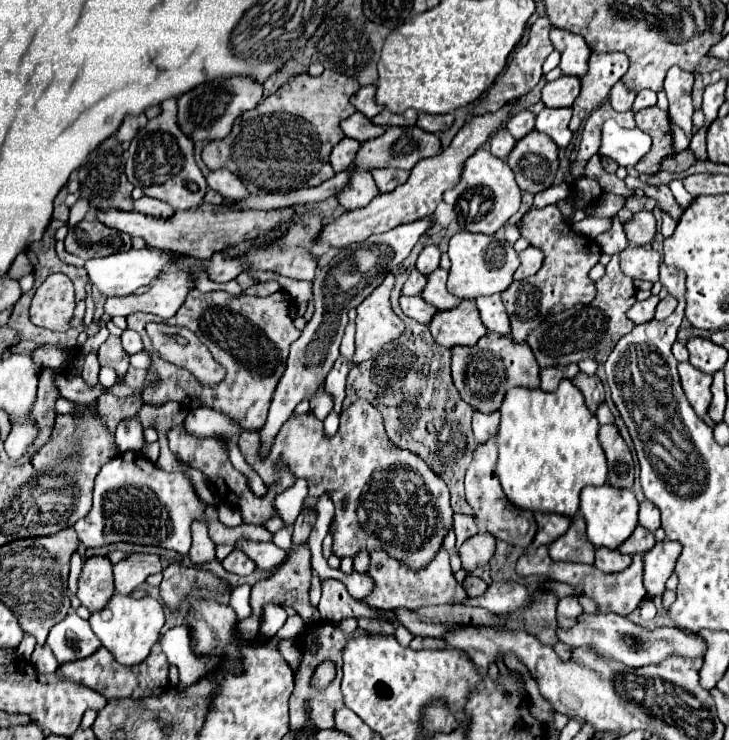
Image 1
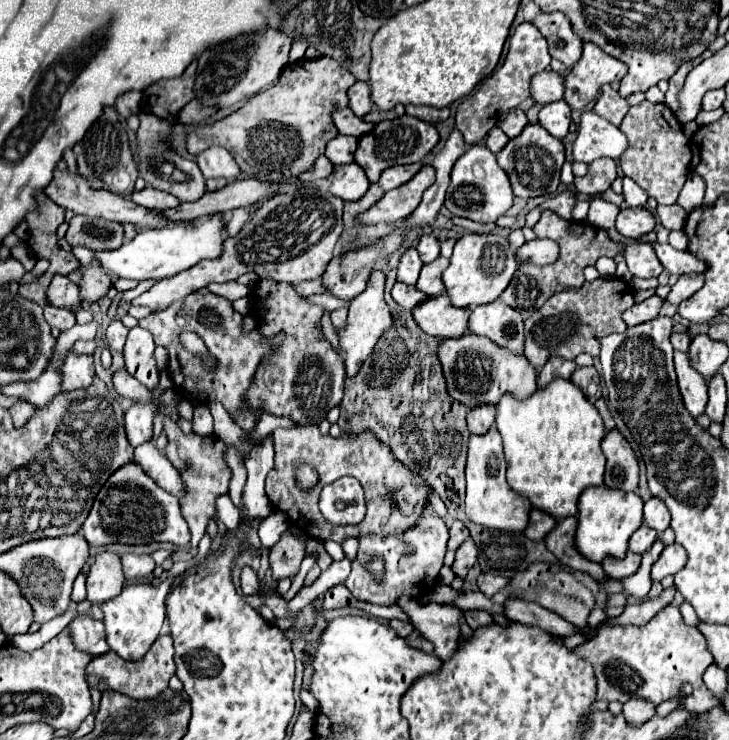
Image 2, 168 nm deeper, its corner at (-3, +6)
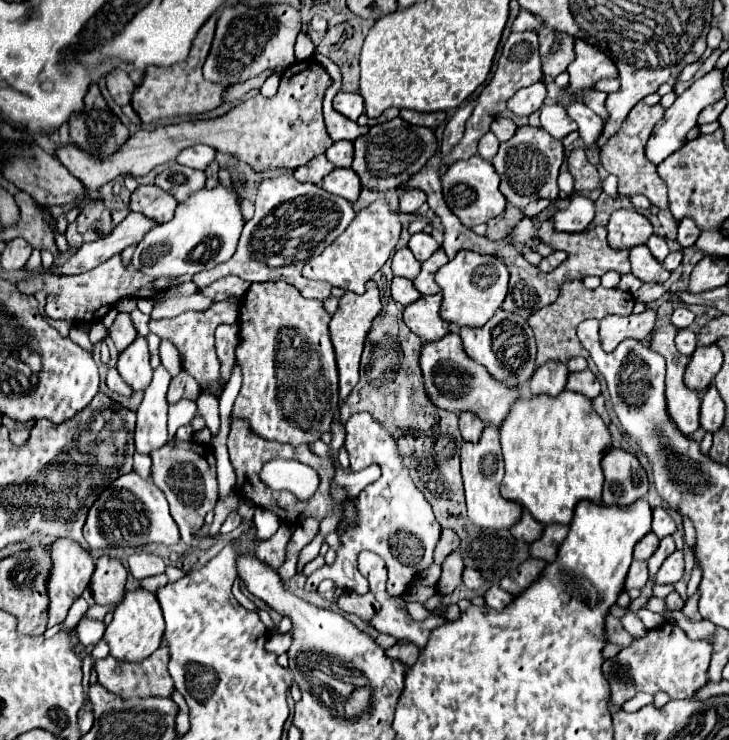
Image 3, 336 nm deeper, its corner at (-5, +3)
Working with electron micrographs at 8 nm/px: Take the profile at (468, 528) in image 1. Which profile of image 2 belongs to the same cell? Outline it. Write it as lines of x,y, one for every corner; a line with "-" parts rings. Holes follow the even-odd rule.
453,521
451,527
449,527
449,541
447,541
447,549
455,551
465,539
469,537
469,531
467,527
461,523
461,521

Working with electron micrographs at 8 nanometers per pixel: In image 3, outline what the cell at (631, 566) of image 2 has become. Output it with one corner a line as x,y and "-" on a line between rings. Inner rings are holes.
633,560
631,562
631,568
629,568
629,574
625,578
625,590
643,588
645,582
647,582
647,578
649,578
649,574
647,574
647,562

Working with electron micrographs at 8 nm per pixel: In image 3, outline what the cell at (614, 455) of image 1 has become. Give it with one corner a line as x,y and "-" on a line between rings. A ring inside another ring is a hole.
611,448
601,460
601,468
605,474
603,484
605,506
613,504
629,506
647,494
649,490
647,474
635,454
621,448

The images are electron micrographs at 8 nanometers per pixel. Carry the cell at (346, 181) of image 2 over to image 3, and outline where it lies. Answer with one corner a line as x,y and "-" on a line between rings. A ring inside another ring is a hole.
335,168
331,174
323,178
323,188
335,196
355,202
361,192
361,182
351,168

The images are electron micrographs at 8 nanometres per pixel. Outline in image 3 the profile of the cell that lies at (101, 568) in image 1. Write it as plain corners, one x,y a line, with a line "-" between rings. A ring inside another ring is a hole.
101,556
97,560
97,568
89,584
95,604
101,606
119,604
125,594
125,580
127,580
125,566
117,558

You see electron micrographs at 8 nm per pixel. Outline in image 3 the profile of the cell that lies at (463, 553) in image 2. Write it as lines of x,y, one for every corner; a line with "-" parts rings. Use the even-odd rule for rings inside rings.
455,550
453,554
447,556
447,560
443,562
443,574
441,574
439,584
437,584
441,594
451,594
461,584
463,568
465,568
465,564
463,564
459,550

